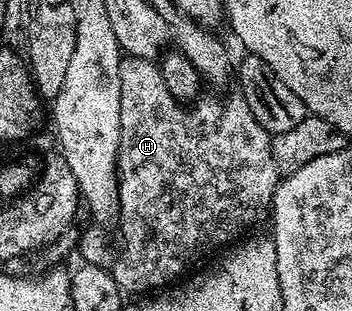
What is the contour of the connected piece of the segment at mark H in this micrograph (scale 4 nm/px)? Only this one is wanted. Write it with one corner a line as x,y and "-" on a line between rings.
125,55
120,62
120,153
116,159
116,170
120,173
120,257
111,264
112,252
108,249
108,240
103,236
101,229
92,226
92,229
80,240
80,260
85,264
110,265
112,277
119,282
125,293
140,292
136,294
152,294
163,290
173,282
179,281
189,271
191,264
199,265
203,256
211,257
215,248
223,249
233,242
239,241
245,235
244,228
248,228
260,215
269,211
272,195
276,193
278,183
278,169
274,162
272,149
272,133
265,130
250,114
250,106
246,106
244,97
239,94
233,96
207,96
201,95
195,102
185,106
181,101
175,100
166,90
166,82
162,82
159,67
153,61
143,60
137,56

